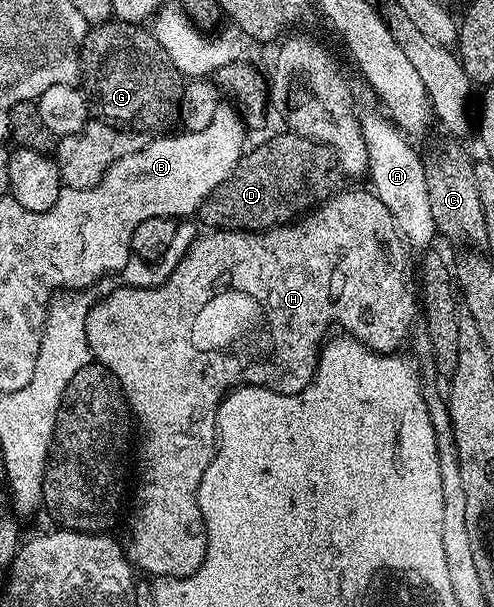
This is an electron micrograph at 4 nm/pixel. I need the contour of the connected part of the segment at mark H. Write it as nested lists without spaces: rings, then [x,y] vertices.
[[[349,190],[346,194],[338,192],[324,203],[323,208],[308,211],[296,219],[295,224],[270,228],[264,232],[250,232],[240,228],[217,228],[212,232],[205,232],[209,234],[203,235],[182,256],[181,263],[170,272],[166,282],[161,282],[158,286],[125,286],[122,290],[111,291],[102,302],[94,301],[90,305],[87,316],[89,353],[110,370],[115,380],[119,380],[134,419],[137,422],[145,419],[144,424],[139,426],[139,434],[145,439],[141,442],[141,471],[137,474],[137,507],[134,508],[133,519],[129,522],[129,539],[124,539],[123,542],[125,557],[138,571],[146,570],[149,574],[157,574],[153,576],[158,579],[186,578],[201,567],[201,561],[207,552],[207,528],[203,512],[197,503],[197,489],[203,480],[203,472],[207,472],[209,467],[205,450],[213,452],[217,449],[217,409],[221,399],[230,390],[238,386],[262,386],[276,394],[303,392],[303,388],[307,388],[307,384],[311,384],[315,376],[322,345],[330,333],[325,322],[333,321],[349,337],[358,338],[368,350],[377,354],[394,353],[400,347],[397,345],[404,340],[405,333],[406,338],[410,333],[413,298],[409,295],[409,266],[405,263],[404,252],[401,251],[403,242],[397,233],[397,225],[391,212],[387,212],[387,204],[383,204],[383,200],[379,200],[376,194],[365,190]]]

